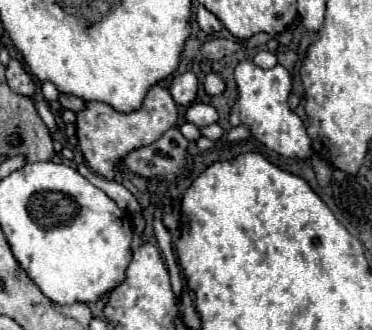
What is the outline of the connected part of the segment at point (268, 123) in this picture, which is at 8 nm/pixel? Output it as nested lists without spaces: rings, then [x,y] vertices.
[[[246,60],[236,66],[234,78],[238,84],[238,102],[230,112],[232,126],[238,126],[238,124],[250,126],[252,136],[258,142],[266,144],[270,150],[286,158],[310,158],[312,148],[310,148],[310,138],[306,134],[306,128],[302,120],[286,106],[288,94],[292,90],[288,70],[282,64],[276,64],[274,68],[264,70],[264,68],[258,68],[254,62]]]

